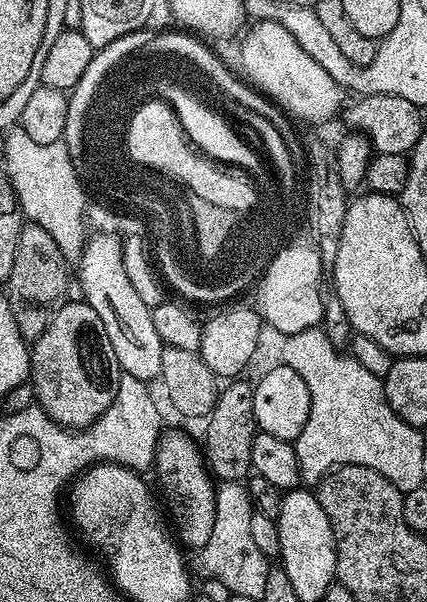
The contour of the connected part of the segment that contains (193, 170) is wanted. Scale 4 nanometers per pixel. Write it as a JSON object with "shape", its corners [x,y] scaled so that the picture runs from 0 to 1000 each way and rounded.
{"shape":[[[365,166],[337,171],[323,181],[323,188],[326,196],[309,196],[307,238],[300,243],[307,244],[314,262],[326,262],[326,271],[344,274],[407,302],[419,302],[433,312],[450,314],[459,329],[485,332],[489,339],[508,339],[513,346],[571,352],[593,346],[602,324],[595,306],[578,297],[585,294],[543,286],[459,249],[447,241],[447,231],[438,228],[426,206],[419,204],[410,181],[379,166]]]}

